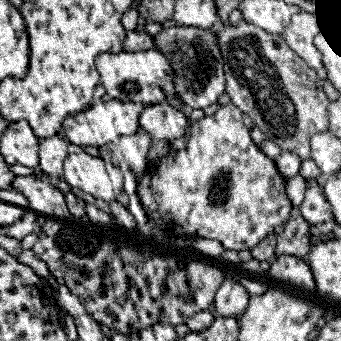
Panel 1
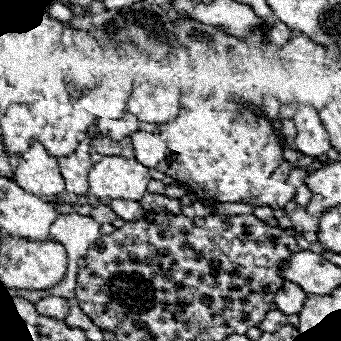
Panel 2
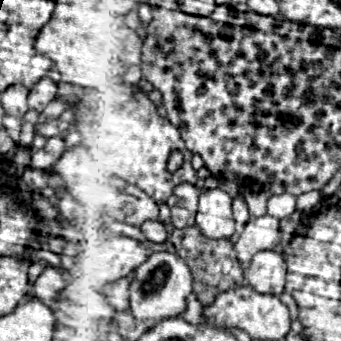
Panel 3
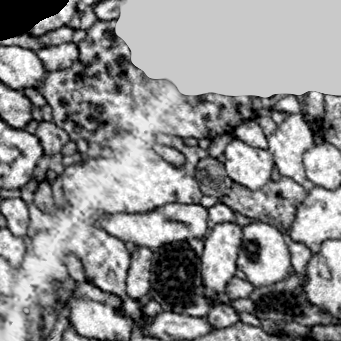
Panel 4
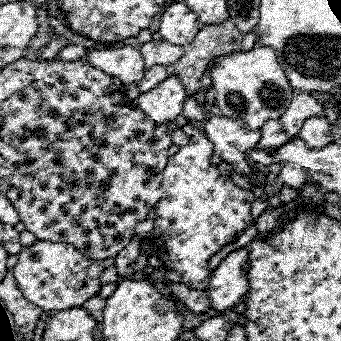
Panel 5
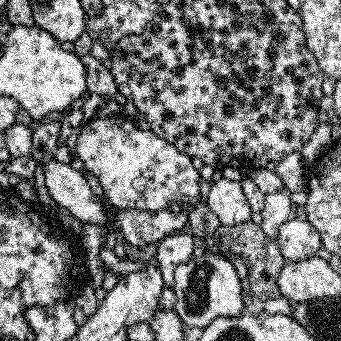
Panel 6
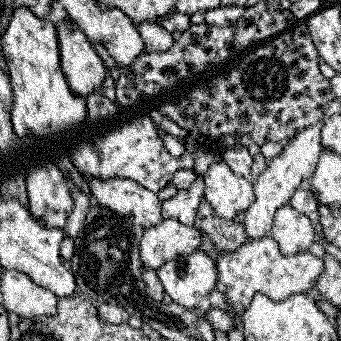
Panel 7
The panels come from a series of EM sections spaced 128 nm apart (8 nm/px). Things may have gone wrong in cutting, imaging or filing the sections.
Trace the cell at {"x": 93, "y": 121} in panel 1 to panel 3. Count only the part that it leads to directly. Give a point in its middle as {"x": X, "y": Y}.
{"x": 117, "y": 259}

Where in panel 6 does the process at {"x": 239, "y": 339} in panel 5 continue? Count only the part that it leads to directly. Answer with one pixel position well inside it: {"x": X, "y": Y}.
{"x": 25, "y": 168}

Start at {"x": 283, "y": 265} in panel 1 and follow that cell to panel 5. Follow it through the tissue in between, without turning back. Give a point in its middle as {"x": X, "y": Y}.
{"x": 69, "y": 333}

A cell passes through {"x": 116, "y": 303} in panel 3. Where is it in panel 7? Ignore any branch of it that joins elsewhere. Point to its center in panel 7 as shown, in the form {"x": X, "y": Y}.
{"x": 154, "y": 287}

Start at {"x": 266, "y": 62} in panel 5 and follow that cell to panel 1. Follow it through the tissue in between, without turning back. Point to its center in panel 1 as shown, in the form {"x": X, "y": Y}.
{"x": 143, "y": 75}

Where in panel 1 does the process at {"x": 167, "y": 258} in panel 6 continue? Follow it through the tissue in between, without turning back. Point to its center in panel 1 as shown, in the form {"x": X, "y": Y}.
{"x": 133, "y": 148}

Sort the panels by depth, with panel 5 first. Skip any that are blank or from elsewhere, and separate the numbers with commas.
5, 6, 3, 4, 7, 2, 1

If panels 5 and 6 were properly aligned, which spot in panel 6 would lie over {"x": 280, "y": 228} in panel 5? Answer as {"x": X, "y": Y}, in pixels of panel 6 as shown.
{"x": 91, "y": 241}

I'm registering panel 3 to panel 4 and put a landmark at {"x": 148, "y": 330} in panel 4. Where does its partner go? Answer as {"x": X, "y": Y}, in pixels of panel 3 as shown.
{"x": 24, "y": 268}

